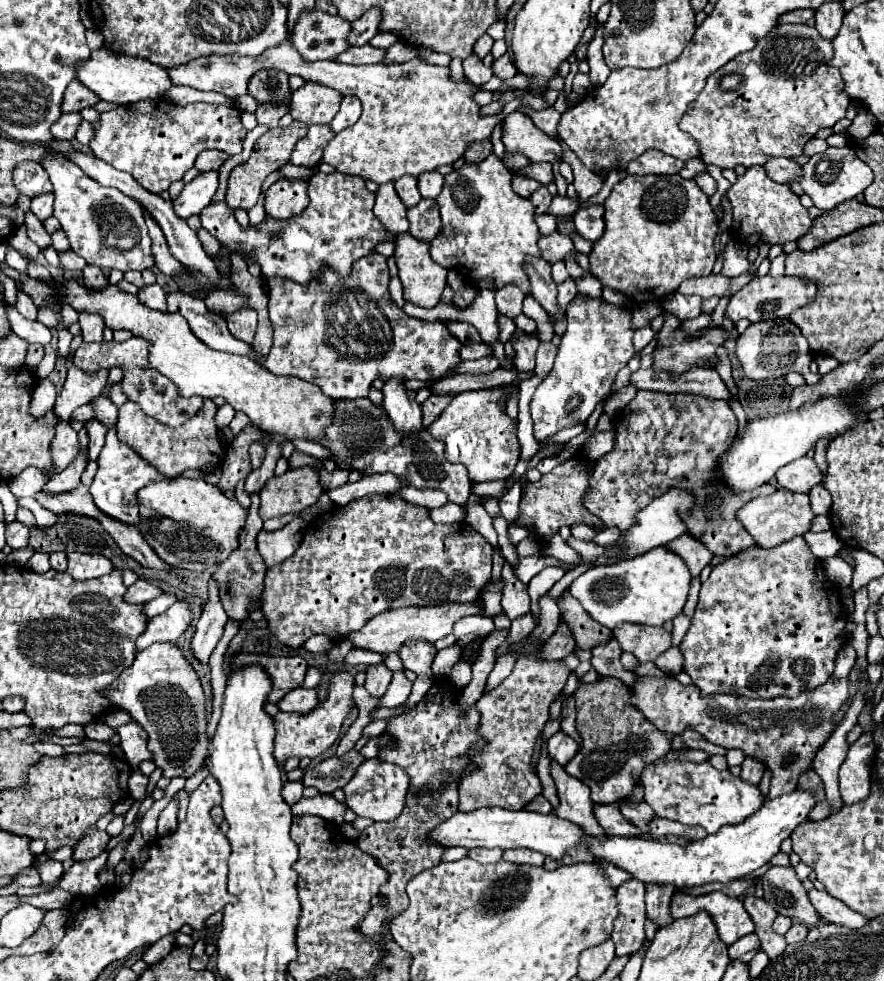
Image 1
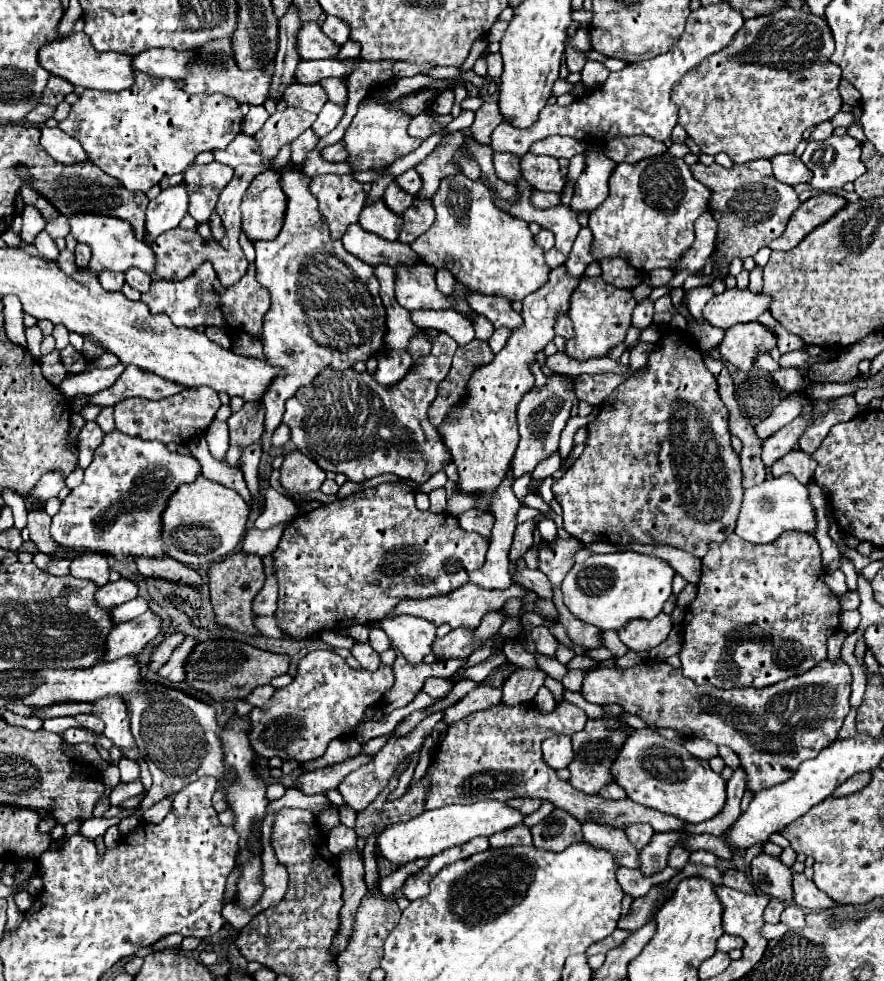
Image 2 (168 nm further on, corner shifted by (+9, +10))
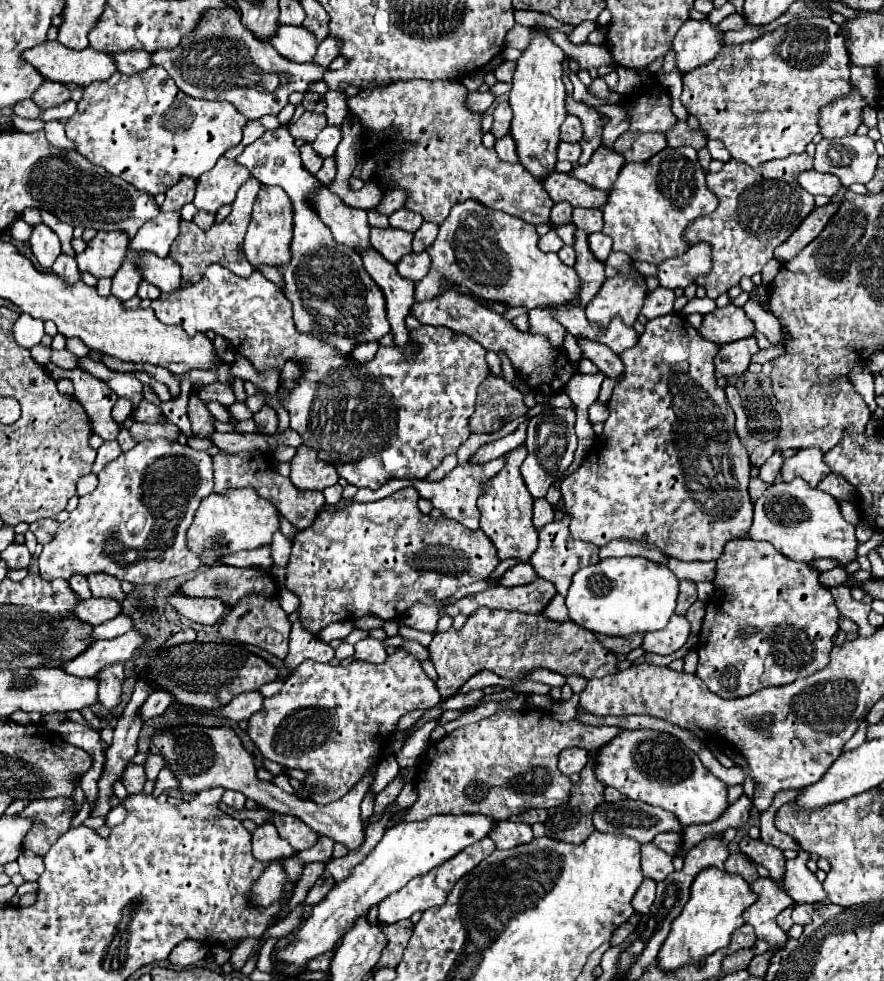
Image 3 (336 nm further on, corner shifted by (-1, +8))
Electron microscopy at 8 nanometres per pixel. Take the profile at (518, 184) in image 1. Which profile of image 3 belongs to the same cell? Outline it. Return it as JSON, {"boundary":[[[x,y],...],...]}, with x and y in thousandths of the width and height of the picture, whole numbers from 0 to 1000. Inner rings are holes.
{"boundary":[[[572,138],[572,140],[563,142],[563,144],[561,144],[561,148],[559,148],[559,152],[561,152],[561,156],[563,156],[563,160],[566,160],[568,164],[575,164],[575,166],[586,166],[584,146],[581,146],[581,142],[579,142],[577,138]]]}

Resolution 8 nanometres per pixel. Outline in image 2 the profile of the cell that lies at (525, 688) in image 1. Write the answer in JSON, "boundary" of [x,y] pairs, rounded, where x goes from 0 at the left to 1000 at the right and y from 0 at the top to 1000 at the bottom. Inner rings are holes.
{"boundary":[[[637,714],[618,729],[595,717],[584,721],[572,721],[566,717],[563,721],[538,725],[518,737],[511,737],[505,751],[498,755],[495,766],[491,764],[489,778],[480,790],[486,804],[480,823],[495,825],[509,819],[538,819],[557,814],[570,819],[581,812],[600,812],[622,817],[627,823],[647,829],[657,840],[670,837],[695,845],[706,845],[713,841],[733,839],[740,847],[771,845],[774,837],[762,831],[722,821],[715,814],[690,817],[679,810],[665,810],[629,792],[629,786],[613,774],[613,755],[624,749],[649,749],[661,743],[663,735],[665,733],[658,723]]]}

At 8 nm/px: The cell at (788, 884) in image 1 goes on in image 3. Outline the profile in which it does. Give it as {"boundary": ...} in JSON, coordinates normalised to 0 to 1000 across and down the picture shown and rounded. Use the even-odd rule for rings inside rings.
{"boundary":[[[839,855],[837,865],[842,872],[846,872],[853,880],[867,884],[871,888],[871,896],[878,900],[885,900],[889,890],[889,876],[882,865],[871,863],[862,859],[860,855]]]}

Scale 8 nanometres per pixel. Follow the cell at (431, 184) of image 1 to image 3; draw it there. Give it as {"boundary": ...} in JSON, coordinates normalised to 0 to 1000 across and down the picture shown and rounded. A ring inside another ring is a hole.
{"boundary":[[[455,191],[452,193],[443,193],[443,195],[434,197],[434,201],[432,201],[430,209],[428,209],[428,215],[441,219],[441,217],[446,217],[446,215],[450,215],[450,213],[457,211],[459,201],[462,201],[459,193],[455,193]]]}

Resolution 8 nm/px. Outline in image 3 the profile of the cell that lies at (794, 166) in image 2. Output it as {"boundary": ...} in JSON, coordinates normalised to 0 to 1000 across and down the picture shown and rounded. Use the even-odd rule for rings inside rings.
{"boundary":[[[921,172],[907,174],[903,178],[903,187],[907,193],[912,193],[919,199],[937,199],[937,201],[941,201],[950,191],[948,180],[943,180],[939,176],[925,176]]]}

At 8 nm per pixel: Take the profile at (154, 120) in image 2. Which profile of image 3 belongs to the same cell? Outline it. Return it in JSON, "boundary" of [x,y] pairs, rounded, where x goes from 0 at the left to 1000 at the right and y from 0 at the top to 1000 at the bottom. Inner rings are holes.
{"boundary":[[[170,68],[165,74],[131,74],[124,83],[95,89],[88,113],[75,123],[75,138],[106,168],[138,180],[156,195],[179,199],[208,178],[224,182],[240,172],[256,152],[274,144],[278,125],[281,121],[262,105],[213,99],[186,70]]]}

